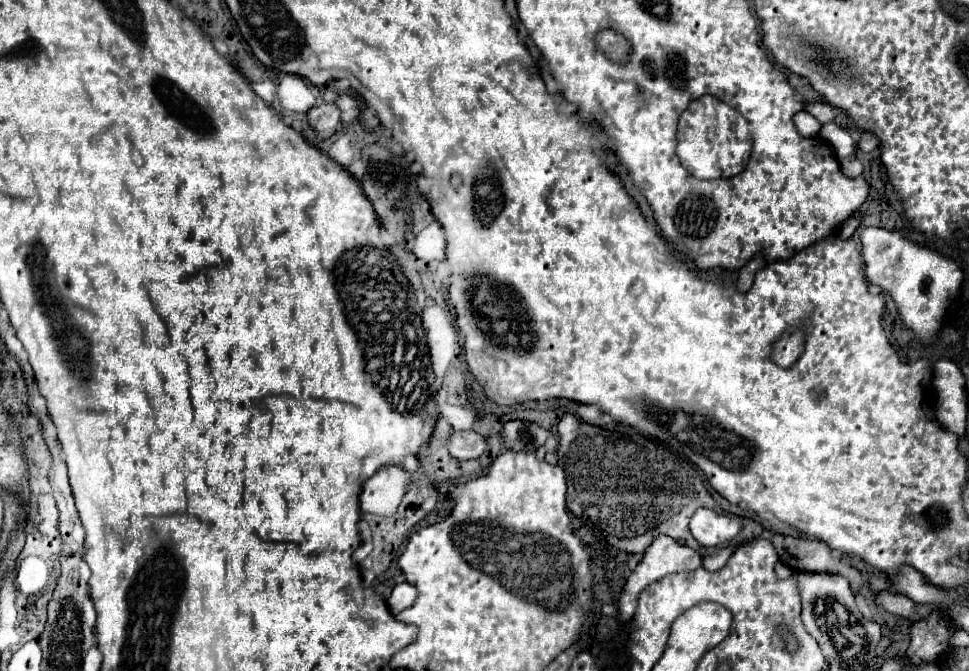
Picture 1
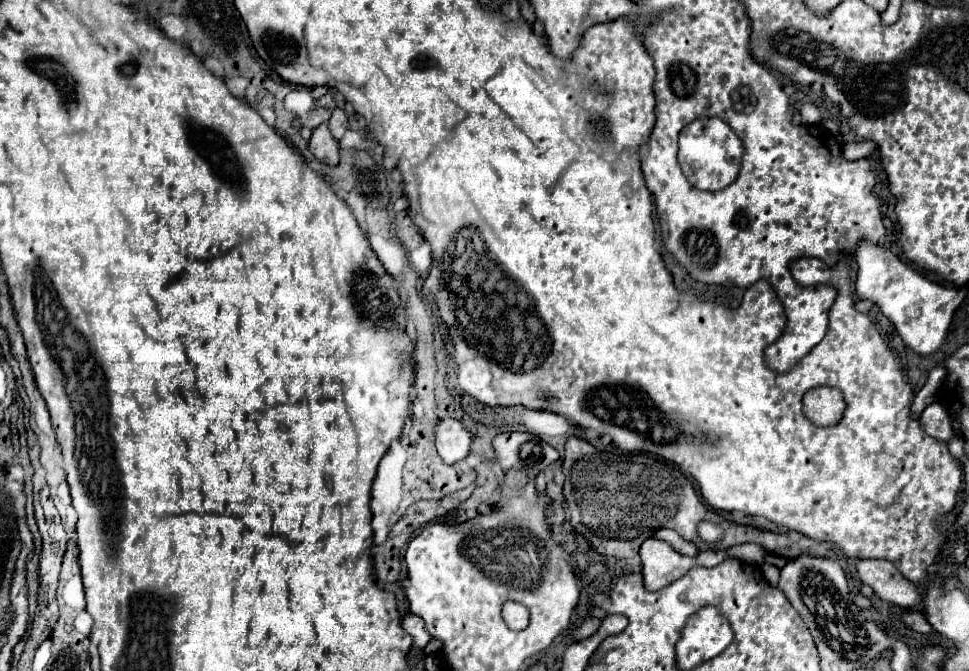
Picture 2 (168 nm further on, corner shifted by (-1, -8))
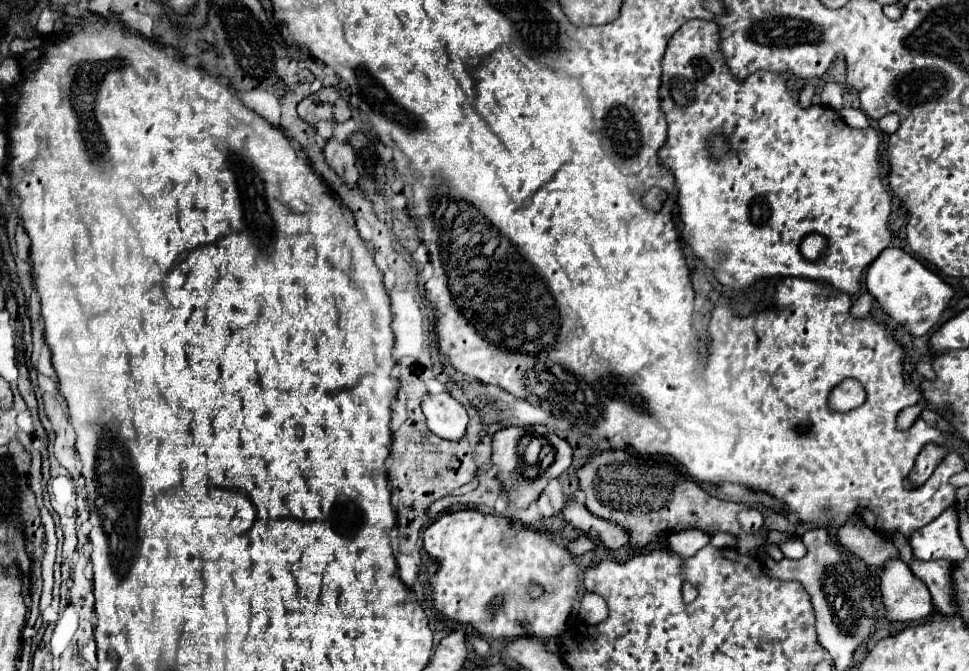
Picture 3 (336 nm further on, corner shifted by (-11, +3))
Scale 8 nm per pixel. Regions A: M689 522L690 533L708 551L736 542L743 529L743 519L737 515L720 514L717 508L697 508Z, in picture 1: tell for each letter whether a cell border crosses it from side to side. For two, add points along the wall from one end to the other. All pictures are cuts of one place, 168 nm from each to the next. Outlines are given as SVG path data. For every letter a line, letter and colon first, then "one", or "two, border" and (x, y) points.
A: one

